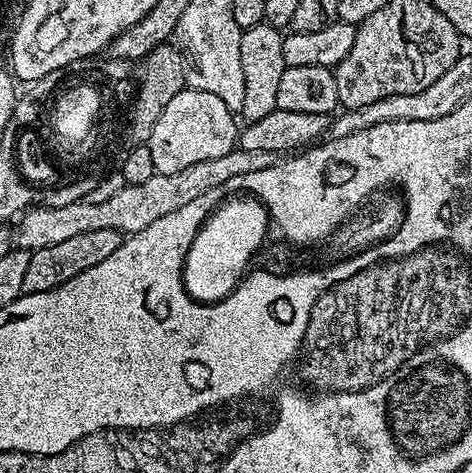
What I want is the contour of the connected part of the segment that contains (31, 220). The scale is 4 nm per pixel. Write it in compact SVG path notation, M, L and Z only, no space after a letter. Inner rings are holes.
M238 145L234 150L224 153L224 157L212 157L212 161L199 161L197 165L188 165L188 169L180 169L180 173L155 173L141 185L125 184L116 193L112 193L108 201L68 201L59 207L38 205L39 207L27 210L17 220L19 223L18 231L16 227L16 243L21 250L32 252L48 249L48 245L57 245L60 241L76 237L80 233L88 233L92 229L112 229L123 233L148 229L152 221L160 221L160 217L172 213L172 209L188 205L188 201L200 197L200 193L208 193L208 189L216 189L216 185L224 185L224 181L232 177L256 173L256 169L268 169L279 162L279 159L276 153L264 153L264 149L244 149Z

